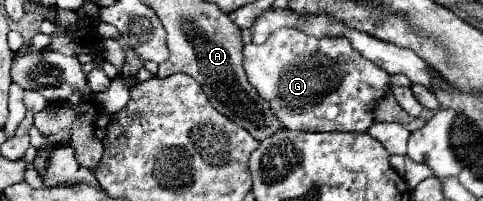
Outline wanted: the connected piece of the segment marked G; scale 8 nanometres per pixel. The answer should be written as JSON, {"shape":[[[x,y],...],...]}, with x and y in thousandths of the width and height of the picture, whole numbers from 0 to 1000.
{"shape":[[[580,139],[547,219],[505,229],[505,348],[518,418],[555,488],[571,577],[596,647],[654,647],[654,657],[754,657],[770,597],[770,537],[778,498],[795,478],[803,428],[803,358],[774,308],[749,289],[712,189],[646,189],[613,159],[609,139]]]}

